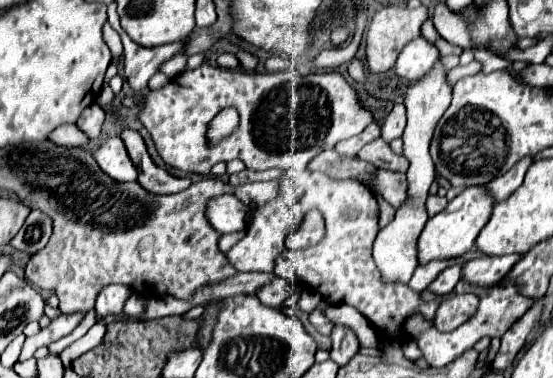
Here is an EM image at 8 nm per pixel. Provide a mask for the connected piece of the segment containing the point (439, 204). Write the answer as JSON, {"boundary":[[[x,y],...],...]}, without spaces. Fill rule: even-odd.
{"boundary":[[[428,196],[428,200],[426,200],[426,212],[428,212],[428,216],[434,216],[434,214],[442,212],[446,206],[448,206],[448,200],[440,198],[440,196]]]}

